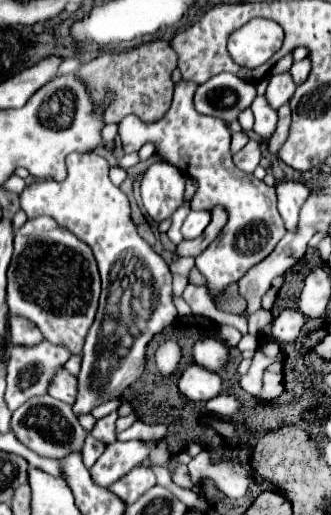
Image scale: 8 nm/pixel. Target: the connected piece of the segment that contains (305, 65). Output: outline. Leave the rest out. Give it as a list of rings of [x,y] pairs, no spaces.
[[[304,59],[304,61],[298,61],[298,63],[294,63],[294,65],[290,67],[290,75],[292,75],[292,79],[296,81],[296,85],[302,85],[302,83],[306,81],[308,69],[310,69],[310,63],[308,63],[306,59]]]

